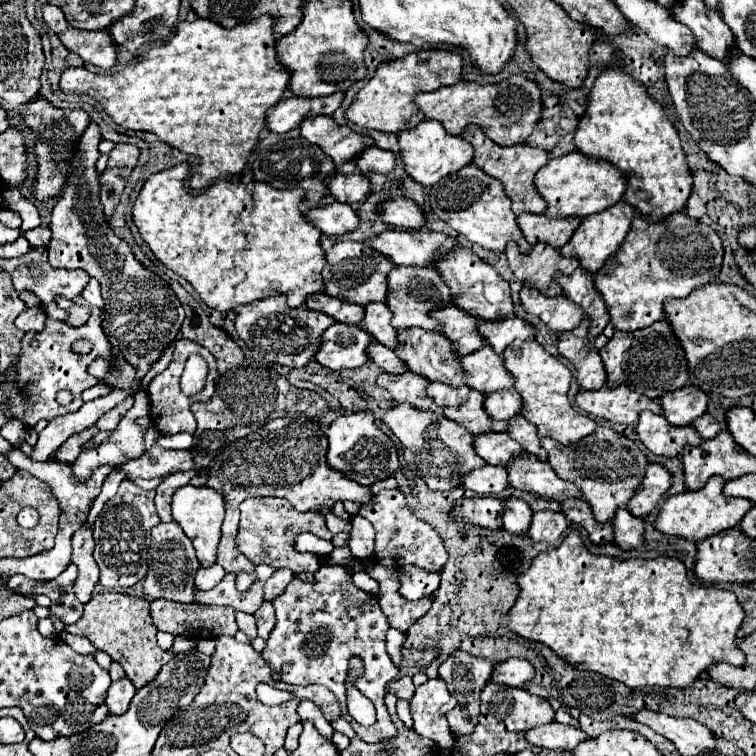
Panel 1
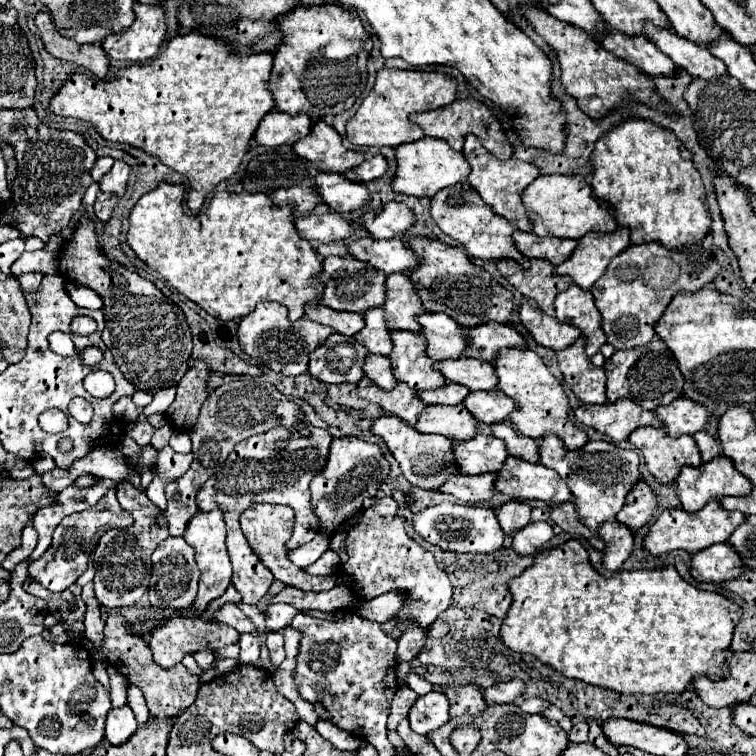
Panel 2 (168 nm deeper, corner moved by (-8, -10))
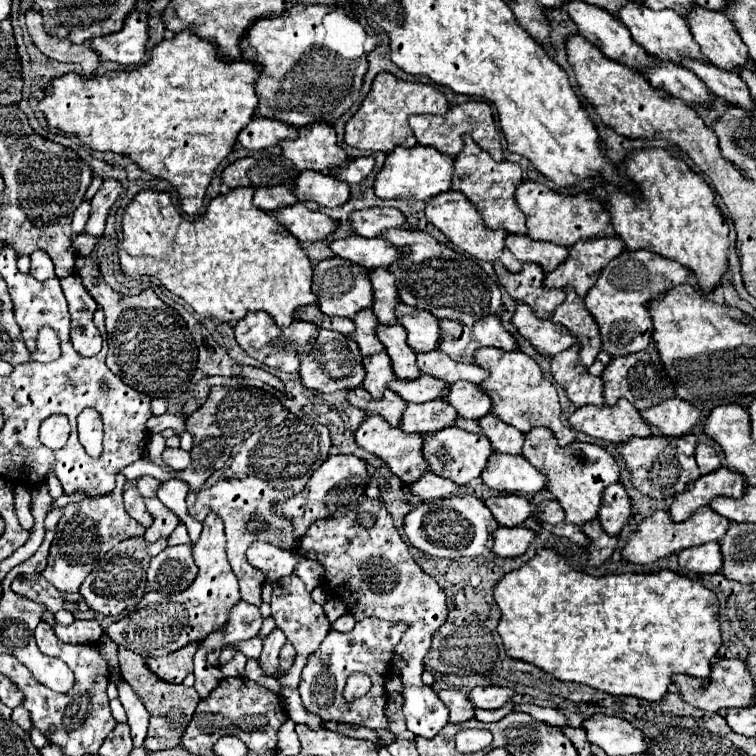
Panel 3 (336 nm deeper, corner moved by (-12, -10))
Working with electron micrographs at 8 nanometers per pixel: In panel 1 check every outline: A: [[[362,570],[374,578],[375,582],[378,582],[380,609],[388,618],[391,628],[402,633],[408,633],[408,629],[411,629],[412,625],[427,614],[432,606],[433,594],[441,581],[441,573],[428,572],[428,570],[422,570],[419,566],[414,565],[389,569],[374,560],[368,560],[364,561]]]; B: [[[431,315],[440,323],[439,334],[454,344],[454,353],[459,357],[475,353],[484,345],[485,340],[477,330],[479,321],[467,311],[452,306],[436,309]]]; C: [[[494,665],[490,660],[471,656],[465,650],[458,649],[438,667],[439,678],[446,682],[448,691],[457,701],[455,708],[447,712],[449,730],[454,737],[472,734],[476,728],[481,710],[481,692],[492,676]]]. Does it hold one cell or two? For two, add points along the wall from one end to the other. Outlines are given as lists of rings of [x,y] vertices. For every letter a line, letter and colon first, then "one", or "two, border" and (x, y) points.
A: two, border (398, 569), (398, 592), (401, 597), (406, 600), (432, 597)
B: one
C: one

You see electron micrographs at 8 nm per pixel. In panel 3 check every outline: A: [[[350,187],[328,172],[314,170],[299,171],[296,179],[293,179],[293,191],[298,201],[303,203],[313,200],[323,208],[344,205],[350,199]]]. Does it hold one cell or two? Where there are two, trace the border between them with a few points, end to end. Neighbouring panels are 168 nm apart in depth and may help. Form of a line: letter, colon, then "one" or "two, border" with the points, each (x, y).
A: one

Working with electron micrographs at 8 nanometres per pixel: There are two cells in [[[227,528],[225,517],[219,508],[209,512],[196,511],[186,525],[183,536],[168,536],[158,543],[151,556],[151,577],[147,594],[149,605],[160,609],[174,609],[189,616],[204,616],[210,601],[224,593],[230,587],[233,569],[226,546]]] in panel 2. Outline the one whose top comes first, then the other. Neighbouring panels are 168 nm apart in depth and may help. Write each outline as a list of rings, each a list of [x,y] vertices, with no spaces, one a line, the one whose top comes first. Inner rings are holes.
[[[216,508],[209,512],[196,511],[196,514],[190,518],[186,525],[183,538],[194,548],[196,564],[198,564],[201,573],[194,610],[184,613],[189,616],[204,616],[210,601],[222,595],[224,590],[230,587],[232,581],[233,569],[227,552],[227,528],[222,510]]]
[[[168,536],[158,543],[151,556],[151,577],[147,594],[149,605],[160,609],[174,609],[185,612],[194,610],[197,598],[200,569],[196,564],[194,548],[183,536]]]

